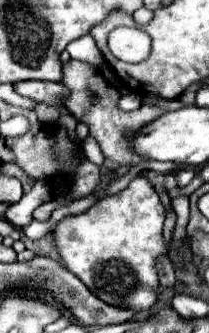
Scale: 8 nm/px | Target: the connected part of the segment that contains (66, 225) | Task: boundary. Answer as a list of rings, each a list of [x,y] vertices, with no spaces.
[[[135,178],[123,192],[101,198],[83,214],[63,218],[53,230],[53,242],[65,262],[65,268],[71,270],[99,300],[103,300],[109,306],[127,308],[139,314],[147,312],[159,300],[157,256],[165,252],[163,222],[165,222],[165,208],[157,192],[145,178]]]

